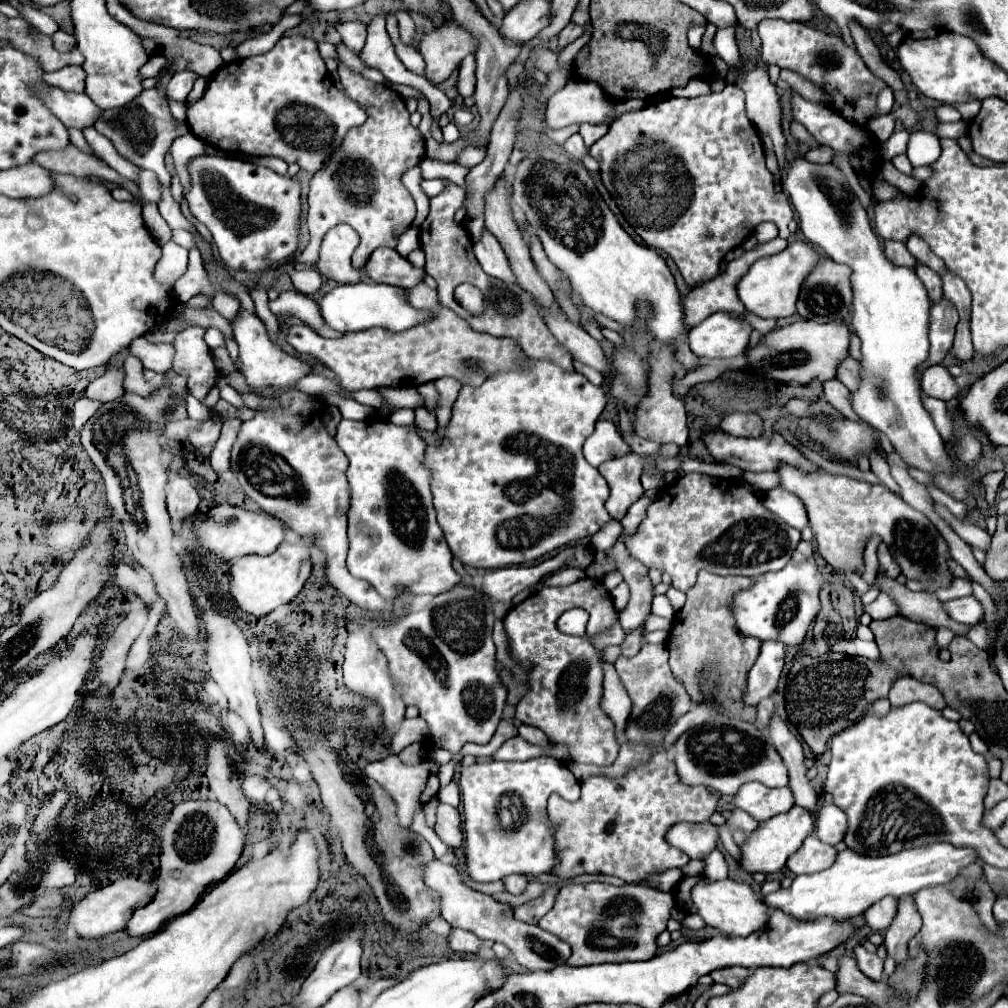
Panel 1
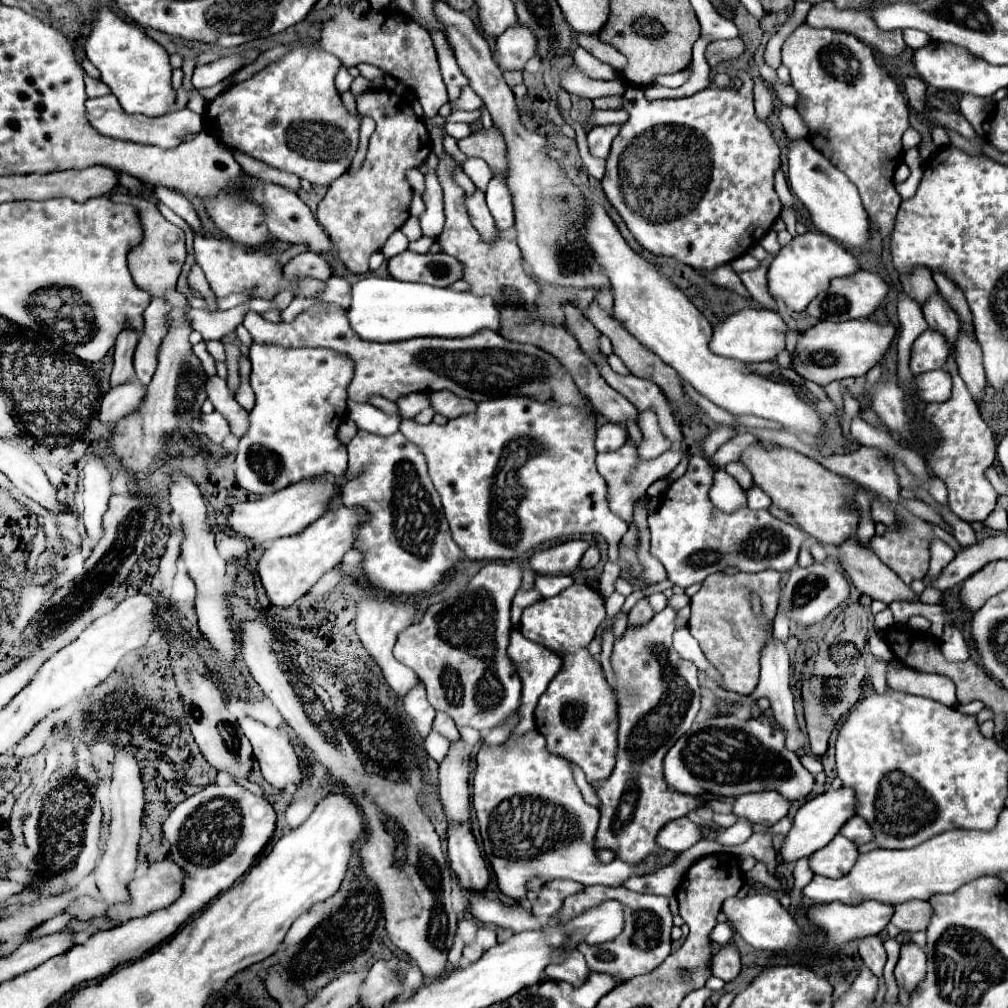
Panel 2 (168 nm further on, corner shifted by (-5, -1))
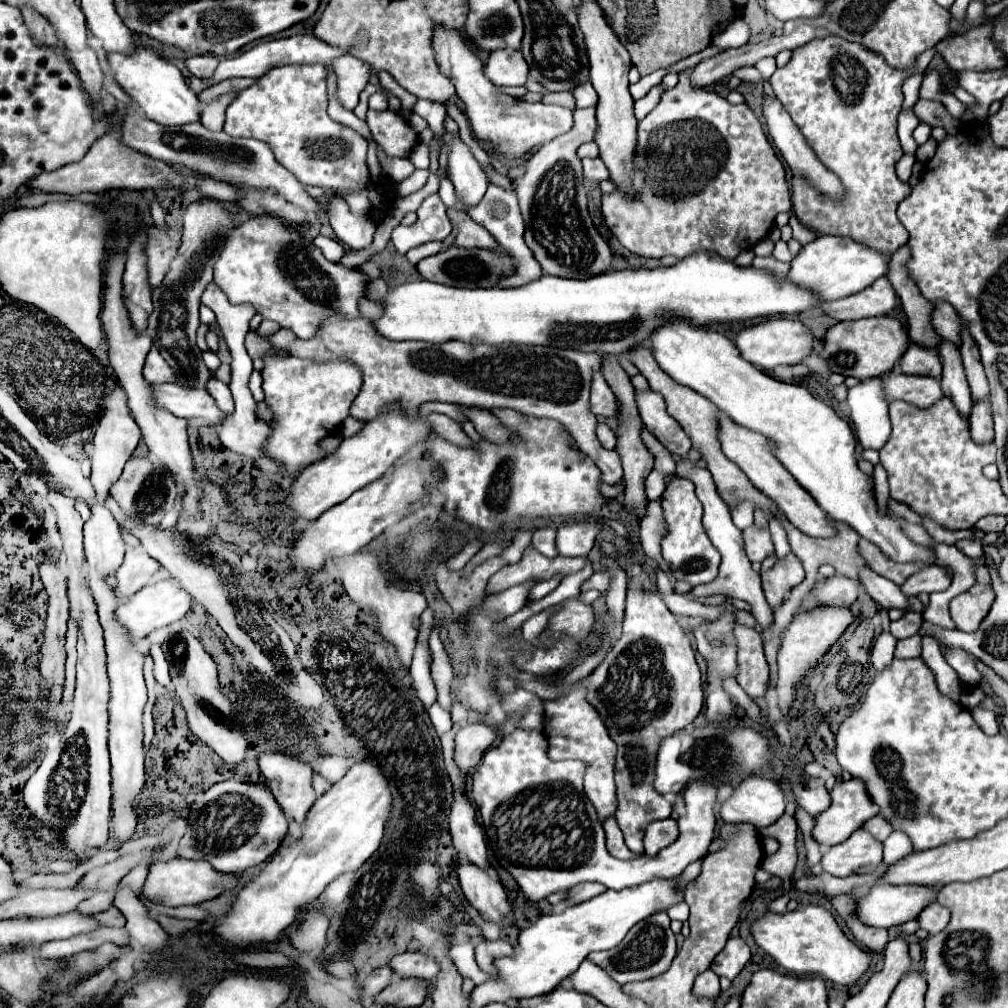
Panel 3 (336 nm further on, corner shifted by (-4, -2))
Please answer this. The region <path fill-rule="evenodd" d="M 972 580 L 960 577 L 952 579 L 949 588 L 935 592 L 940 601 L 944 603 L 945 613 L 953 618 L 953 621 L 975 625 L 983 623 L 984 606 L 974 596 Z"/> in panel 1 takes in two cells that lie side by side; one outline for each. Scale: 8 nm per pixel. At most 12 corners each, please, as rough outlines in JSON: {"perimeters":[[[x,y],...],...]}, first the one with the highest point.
{"perimeters":[[[957,577],[949,588],[936,591],[944,603],[972,595],[972,580]],[[972,595],[948,600],[953,621],[983,623],[984,606]]]}

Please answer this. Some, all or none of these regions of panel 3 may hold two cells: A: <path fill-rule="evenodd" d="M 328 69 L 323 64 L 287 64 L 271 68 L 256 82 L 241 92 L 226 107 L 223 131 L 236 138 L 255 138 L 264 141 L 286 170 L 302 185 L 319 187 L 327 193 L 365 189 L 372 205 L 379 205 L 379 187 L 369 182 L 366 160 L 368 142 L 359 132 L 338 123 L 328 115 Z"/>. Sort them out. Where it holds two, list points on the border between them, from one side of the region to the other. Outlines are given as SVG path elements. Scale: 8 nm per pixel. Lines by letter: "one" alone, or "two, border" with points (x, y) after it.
A: one

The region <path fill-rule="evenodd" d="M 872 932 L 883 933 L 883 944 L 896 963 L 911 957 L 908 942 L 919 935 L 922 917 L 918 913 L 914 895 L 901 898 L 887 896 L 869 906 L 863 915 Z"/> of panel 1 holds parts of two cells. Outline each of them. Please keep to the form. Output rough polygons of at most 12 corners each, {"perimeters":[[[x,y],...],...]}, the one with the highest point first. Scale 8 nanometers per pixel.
{"perimeters":[[[914,895],[897,898],[883,944],[896,963],[911,957],[908,942],[919,935],[922,917]],[[887,896],[864,912],[872,932],[883,932],[896,916],[897,899]]]}

